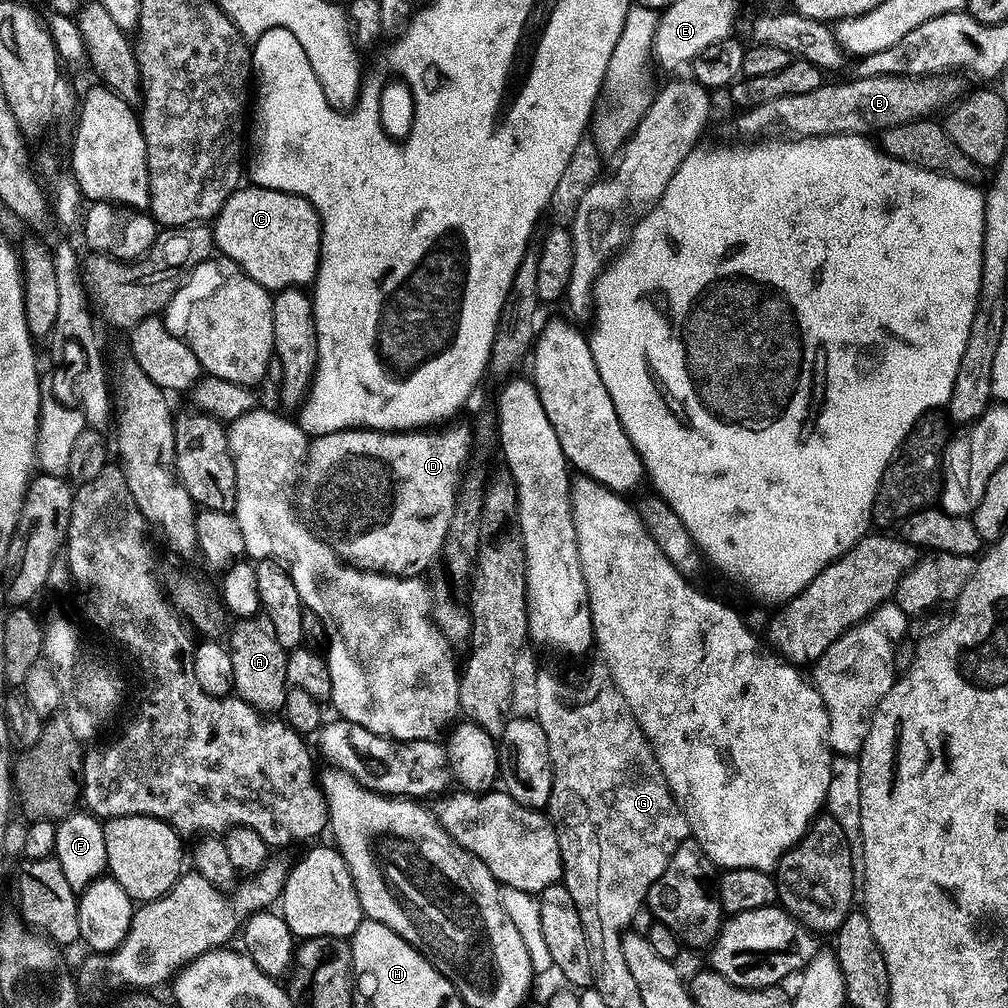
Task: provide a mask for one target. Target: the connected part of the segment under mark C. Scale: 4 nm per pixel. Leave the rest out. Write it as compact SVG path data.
M255 186L241 187L240 191L233 192L232 197L226 202L226 206L220 211L219 216L214 221L215 247L218 249L221 257L227 257L235 263L242 272L246 273L250 278L254 278L254 282L258 282L258 286L262 286L266 291L277 294L286 291L288 288L307 289L309 286L315 285L316 275L320 272L320 247L322 246L322 226L320 225L320 215L314 210L314 206L306 198L301 196L291 196L288 192L279 192L278 190L270 190L269 188L258 188Z

